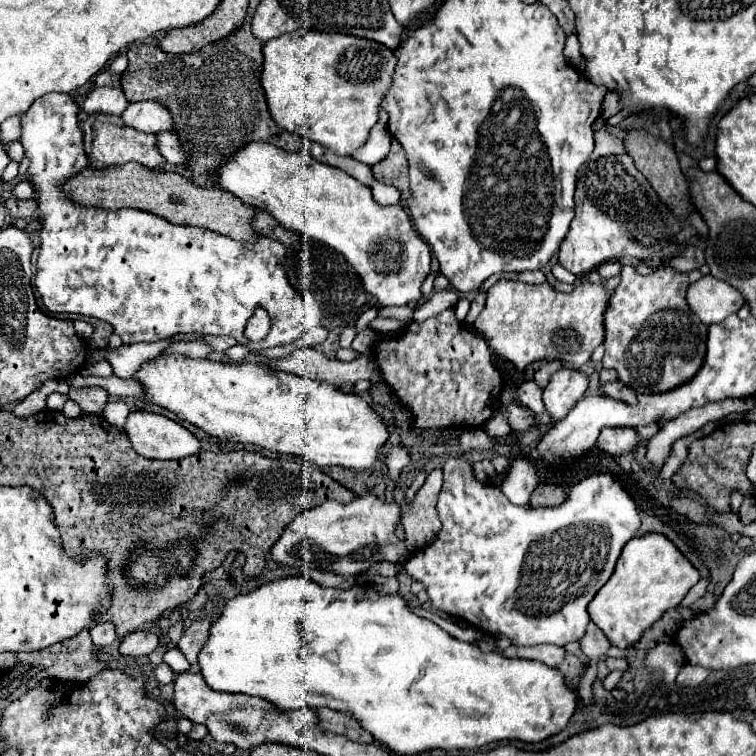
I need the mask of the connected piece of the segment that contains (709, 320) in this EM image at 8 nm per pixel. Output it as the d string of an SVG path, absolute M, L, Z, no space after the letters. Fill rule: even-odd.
M704 275L688 287L688 305L706 325L724 321L728 315L736 313L744 303L744 297L712 275Z

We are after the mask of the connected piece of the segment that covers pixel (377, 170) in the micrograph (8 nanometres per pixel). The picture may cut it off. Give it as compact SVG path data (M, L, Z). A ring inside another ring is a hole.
M392 141L390 151L392 153L384 161L372 165L372 173L374 173L376 181L398 187L402 197L406 199L410 195L410 189L408 189L408 159L404 155L404 147L398 141Z

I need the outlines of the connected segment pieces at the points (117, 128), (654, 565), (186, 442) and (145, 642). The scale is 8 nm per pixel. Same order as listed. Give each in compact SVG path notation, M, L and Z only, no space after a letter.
M106 113L88 115L88 119L82 123L82 131L84 131L84 151L92 167L108 167L136 161L148 169L162 169L166 163L158 153L158 149L154 149L154 135L146 135L142 131L126 127L118 115Z
M648 533L644 537L634 537L624 545L622 555L616 563L616 571L612 573L608 583L602 587L602 591L596 593L596 597L588 605L588 613L590 613L590 619L606 633L606 637L612 641L614 647L626 649L638 643L642 633L648 627L652 627L662 617L664 611L680 605L680 601L698 581L700 581L700 571L688 561L688 557L666 535Z
M146 411L130 413L124 433L128 435L134 451L146 459L184 459L200 451L198 439L188 429L158 413L146 413Z
M140 629L140 631L128 633L128 635L122 639L122 643L120 643L120 653L122 653L122 655L132 655L132 657L150 655L158 645L160 645L160 637L158 637L154 631Z

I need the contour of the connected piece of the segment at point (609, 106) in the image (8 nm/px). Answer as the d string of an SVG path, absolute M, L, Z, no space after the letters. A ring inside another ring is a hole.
M608 93L604 97L604 103L602 103L602 117L610 119L612 115L616 115L620 111L620 103L618 101L620 101L618 93Z

